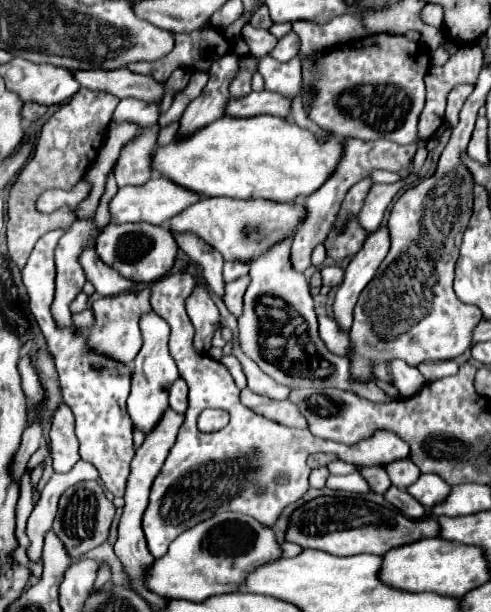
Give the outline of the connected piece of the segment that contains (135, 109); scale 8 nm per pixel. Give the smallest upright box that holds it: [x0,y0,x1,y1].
[114,99,160,127]

